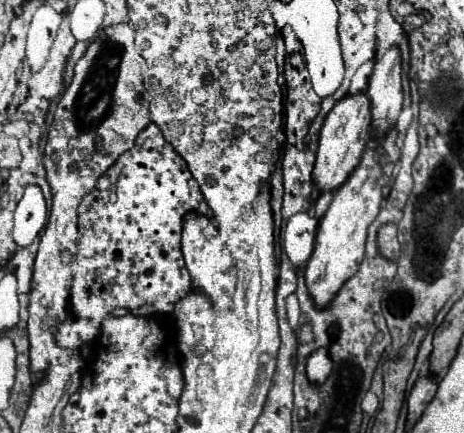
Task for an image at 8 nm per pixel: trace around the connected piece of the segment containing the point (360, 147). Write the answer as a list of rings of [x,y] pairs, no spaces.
[[[366,93],[344,97],[328,113],[324,127],[320,131],[316,165],[314,165],[314,171],[312,171],[312,183],[320,193],[336,191],[350,177],[350,173],[358,167],[360,157],[362,157],[366,143],[370,139],[370,125],[372,125],[370,101],[368,101]]]

